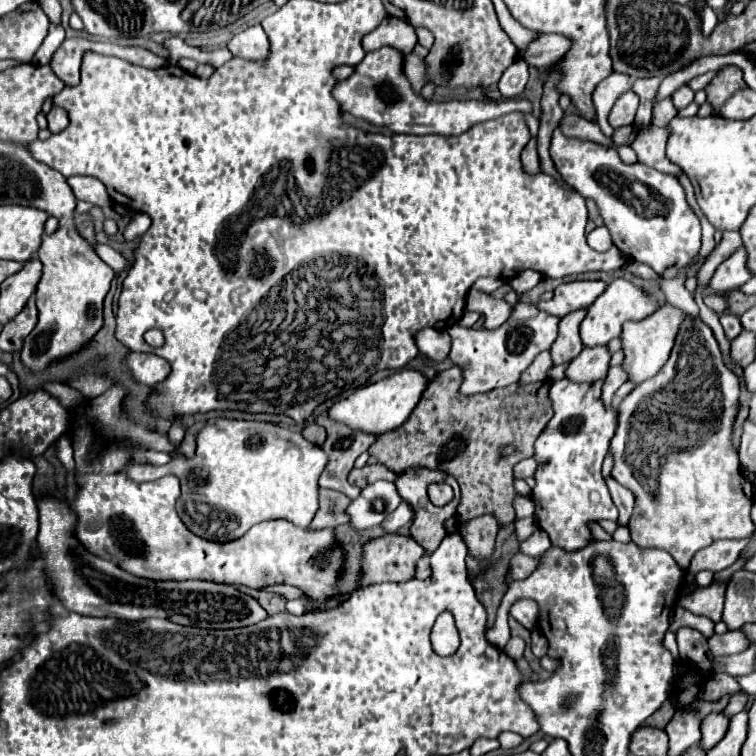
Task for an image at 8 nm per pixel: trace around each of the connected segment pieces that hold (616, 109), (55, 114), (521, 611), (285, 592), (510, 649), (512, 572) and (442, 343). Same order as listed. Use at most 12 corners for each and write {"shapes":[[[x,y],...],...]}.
{"shapes":[[[625,92],[609,114],[611,128],[633,126],[639,96]],[[53,106],[47,114],[48,129],[53,134],[69,126],[67,112]],[[531,599],[517,600],[509,611],[523,626],[537,626],[539,606]],[[289,584],[261,588],[265,592],[279,592],[285,600],[301,598],[301,592]],[[511,637],[504,652],[518,660],[523,657],[525,642]],[[517,552],[509,560],[505,586],[527,578],[541,562],[541,556]],[[425,328],[417,336],[419,352],[445,360],[451,348],[447,332]]]}

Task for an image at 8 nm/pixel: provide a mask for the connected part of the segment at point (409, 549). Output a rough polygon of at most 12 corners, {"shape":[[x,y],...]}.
{"shape":[[399,534],[365,544],[363,584],[405,582],[423,548]]}

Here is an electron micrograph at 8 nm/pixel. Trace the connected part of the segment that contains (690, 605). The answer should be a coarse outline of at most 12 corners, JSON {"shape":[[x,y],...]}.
{"shape":[[729,580],[681,596],[677,606],[717,622]]}

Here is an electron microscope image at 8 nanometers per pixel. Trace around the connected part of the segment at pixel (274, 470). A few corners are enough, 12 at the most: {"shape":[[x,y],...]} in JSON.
{"shape":[[209,420],[181,480],[177,514],[213,542],[265,520],[307,528],[327,454],[269,422]]}

